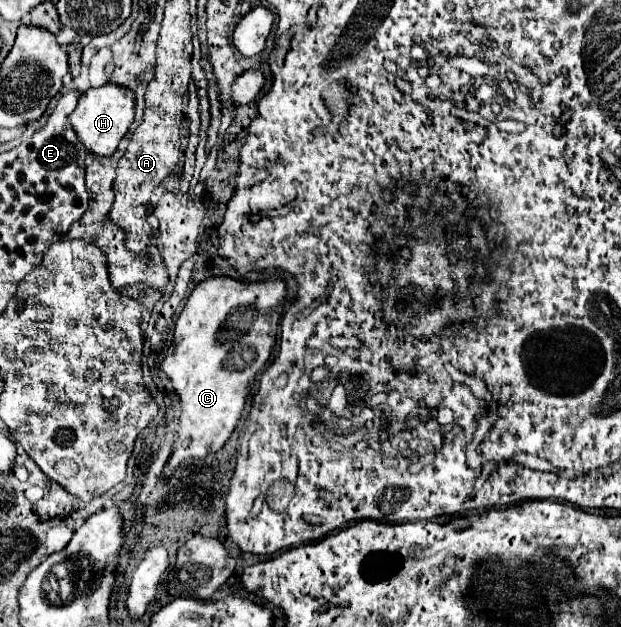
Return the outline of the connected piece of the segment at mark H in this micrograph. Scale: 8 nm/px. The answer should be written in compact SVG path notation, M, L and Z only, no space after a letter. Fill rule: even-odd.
M108 83L98 89L88 89L82 99L78 101L76 111L70 115L70 123L78 135L78 139L88 147L90 153L96 153L100 157L114 155L118 149L118 143L128 133L132 121L136 115L136 103L134 103L134 91L120 87L116 83Z

